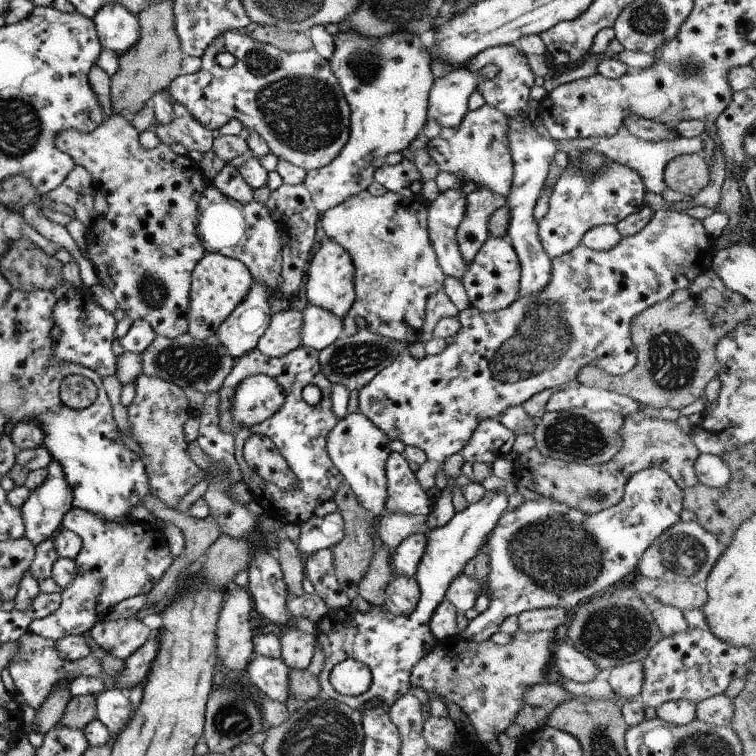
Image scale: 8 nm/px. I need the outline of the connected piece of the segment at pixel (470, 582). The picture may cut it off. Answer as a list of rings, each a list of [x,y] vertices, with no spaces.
[[[460,572],[446,590],[445,599],[456,608],[457,614],[465,614],[467,610],[475,608],[478,596],[485,592],[485,586],[478,580]]]

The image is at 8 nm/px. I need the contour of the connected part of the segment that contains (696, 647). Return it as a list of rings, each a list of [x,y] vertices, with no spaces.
[[[688,628],[684,632],[676,632],[672,636],[663,637],[642,662],[644,684],[639,699],[645,707],[653,707],[655,710],[666,702],[676,700],[690,700],[692,704],[700,704],[702,700],[723,694],[732,680],[745,679],[750,674],[748,666],[752,658],[754,650],[744,646],[730,646],[708,630]]]

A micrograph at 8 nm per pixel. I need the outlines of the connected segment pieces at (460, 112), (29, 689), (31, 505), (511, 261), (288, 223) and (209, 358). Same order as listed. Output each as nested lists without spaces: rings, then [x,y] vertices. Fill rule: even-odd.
[[[487,64],[482,70],[478,72],[470,72],[465,67],[457,67],[456,70],[448,72],[446,76],[442,78],[434,78],[434,84],[430,88],[430,95],[428,98],[428,118],[426,118],[426,124],[423,132],[424,136],[429,140],[437,139],[442,134],[443,128],[458,127],[464,116],[468,114],[468,101],[472,93],[478,88],[478,84],[482,80],[490,80],[490,78],[496,78],[500,73],[500,67],[495,64]]]
[[[31,631],[20,636],[18,638],[18,652],[10,658],[10,664],[8,664],[8,672],[14,681],[14,696],[18,704],[28,704],[28,706],[38,711],[40,706],[48,699],[50,692],[62,682],[62,680],[72,681],[78,678],[78,676],[88,676],[90,678],[98,678],[104,685],[105,689],[114,689],[114,679],[104,674],[102,670],[102,662],[95,658],[92,654],[87,658],[70,662],[60,658],[58,650],[56,650],[56,641],[43,638],[36,635]]]
[[[53,460],[47,470],[46,482],[32,491],[20,508],[26,526],[24,537],[35,547],[58,533],[64,516],[73,508],[73,492],[62,466]]]
[[[490,235],[470,262],[461,282],[468,293],[471,307],[475,307],[479,312],[498,312],[508,308],[518,299],[520,274],[518,256],[508,239]]]
[[[283,183],[280,188],[270,192],[270,198],[266,201],[265,206],[277,224],[282,242],[282,272],[280,272],[282,274],[282,288],[280,288],[279,294],[294,297],[296,292],[300,290],[302,278],[308,273],[319,212],[312,203],[310,192],[303,184],[288,185]]]
[[[189,333],[170,339],[157,335],[152,344],[141,354],[141,374],[156,376],[161,380],[176,384],[179,388],[191,386],[194,390],[207,394],[222,388],[226,376],[235,366],[235,360],[226,352],[224,344],[218,340],[216,333],[209,340],[195,340]]]

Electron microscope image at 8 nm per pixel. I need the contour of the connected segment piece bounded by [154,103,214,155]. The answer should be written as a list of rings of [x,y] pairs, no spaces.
[[[175,103],[173,107],[174,118],[170,124],[156,124],[154,132],[158,136],[159,144],[171,147],[172,144],[182,144],[188,154],[192,151],[202,155],[208,153],[213,146],[214,136],[212,130],[204,128],[192,112],[184,108],[184,104]]]

